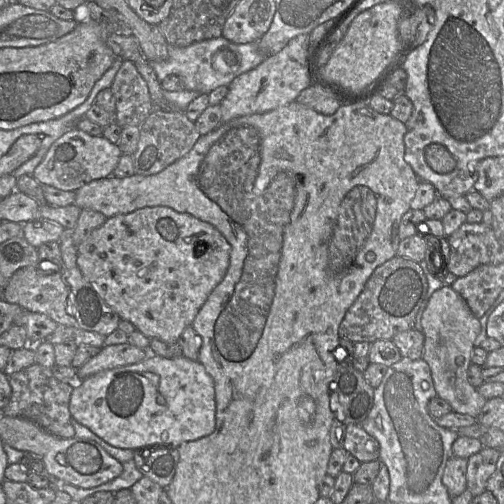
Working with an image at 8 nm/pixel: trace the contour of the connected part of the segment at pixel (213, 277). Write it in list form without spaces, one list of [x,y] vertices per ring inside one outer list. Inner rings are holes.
[[[156,206],[138,209],[129,214],[107,218],[105,223],[88,234],[77,246],[77,265],[85,279],[94,287],[107,304],[119,315],[134,325],[135,329],[149,339],[158,339],[166,343],[177,343],[183,331],[192,325],[197,313],[206,302],[214,288],[222,281],[230,261],[230,245],[224,236],[210,223],[189,214],[179,213],[171,208]]]

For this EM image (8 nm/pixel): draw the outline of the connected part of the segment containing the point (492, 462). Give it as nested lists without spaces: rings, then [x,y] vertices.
[[[483,447],[467,459],[467,489],[473,496],[486,491],[486,483],[495,471],[500,452],[496,448]]]

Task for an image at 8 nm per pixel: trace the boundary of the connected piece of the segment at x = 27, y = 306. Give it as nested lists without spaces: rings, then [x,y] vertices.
[[[28,266],[16,271],[3,289],[3,299],[17,304],[25,312],[46,315],[59,326],[76,327],[76,319],[69,314],[70,287],[62,271],[54,274],[42,274],[36,266]]]

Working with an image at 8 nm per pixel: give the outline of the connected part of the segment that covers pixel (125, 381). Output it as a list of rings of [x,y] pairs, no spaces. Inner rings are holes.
[[[148,355],[139,363],[105,370],[78,381],[71,394],[69,411],[78,423],[87,427],[97,436],[116,448],[133,450],[139,448],[178,448],[182,443],[208,436],[215,430],[216,402],[214,380],[199,361],[193,361],[184,356],[164,358],[158,355]]]

